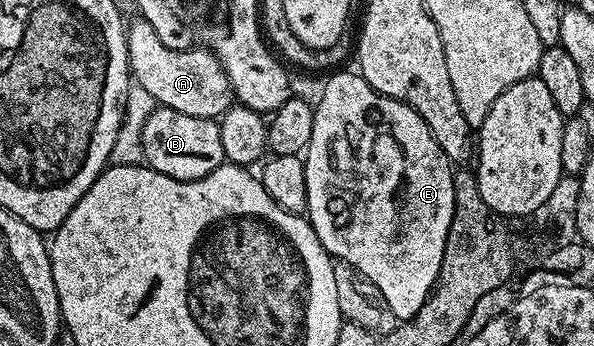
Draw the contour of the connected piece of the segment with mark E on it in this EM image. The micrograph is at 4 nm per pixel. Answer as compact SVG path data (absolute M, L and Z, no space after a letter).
M359 72L352 74L336 74L324 86L320 94L320 103L315 103L312 115L314 116L314 132L310 132L310 144L303 155L304 167L306 168L306 192L308 193L308 209L306 217L308 223L314 228L322 248L331 254L333 259L350 264L359 274L366 276L386 296L386 304L394 312L397 320L415 318L418 308L428 300L436 279L440 276L440 265L446 248L446 236L450 232L450 220L454 216L454 173L453 163L442 152L438 140L430 132L426 120L414 112L404 102L393 98L387 98L385 94L379 94L371 84L360 75Z

